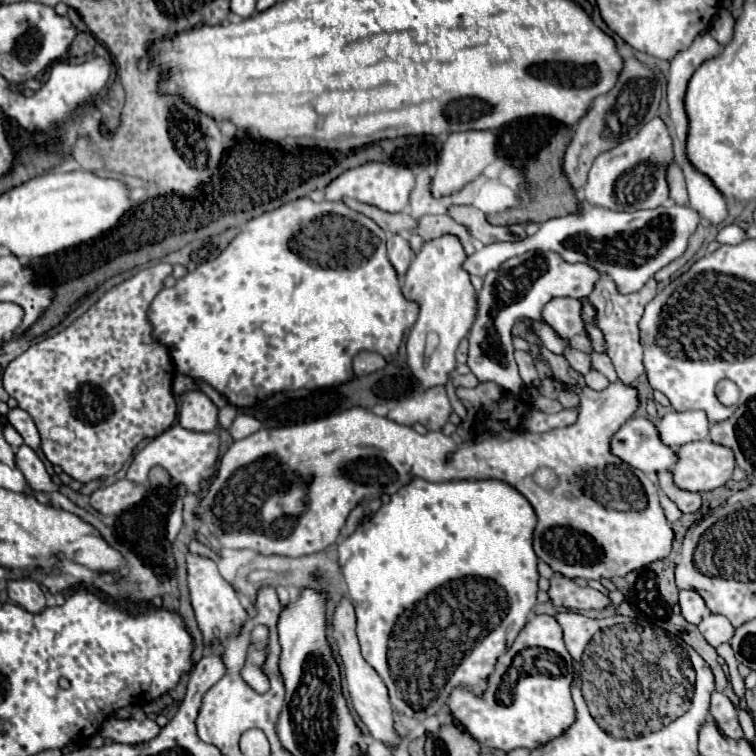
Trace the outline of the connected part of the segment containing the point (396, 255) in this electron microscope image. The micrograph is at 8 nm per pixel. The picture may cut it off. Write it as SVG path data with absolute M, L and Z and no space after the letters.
M392 235L388 237L388 259L392 261L392 267L396 269L398 277L404 277L410 261L412 261L412 249L402 235Z

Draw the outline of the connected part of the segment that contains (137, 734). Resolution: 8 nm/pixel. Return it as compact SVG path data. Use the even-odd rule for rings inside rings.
M110 717L100 727L102 737L110 737L118 743L128 743L128 745L150 741L152 737L158 737L158 733L160 733L160 725L154 719L144 719L144 721L126 719L126 721L120 721L120 719Z

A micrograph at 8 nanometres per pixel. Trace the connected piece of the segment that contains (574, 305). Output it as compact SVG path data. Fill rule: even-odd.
M552 299L544 305L542 317L546 323L564 339L572 339L574 335L588 335L586 323L582 315L582 301L578 299Z

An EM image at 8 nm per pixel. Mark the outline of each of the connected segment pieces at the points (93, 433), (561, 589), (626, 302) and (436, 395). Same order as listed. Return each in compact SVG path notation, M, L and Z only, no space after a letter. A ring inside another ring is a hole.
M158 263L154 267L148 267L148 269L142 269L138 271L134 277L126 279L124 283L116 285L114 289L110 289L108 293L102 295L102 299L92 305L84 315L80 315L72 325L68 325L66 329L62 329L60 333L52 335L52 337L46 337L44 341L28 347L28 351L24 351L20 357L16 357L14 361L10 361L10 365L6 367L6 371L2 373L2 385L6 389L6 393L10 397L14 397L18 401L18 407L24 409L36 423L38 427L38 433L40 433L40 439L42 439L42 451L46 455L46 459L52 463L52 465L60 465L64 473L68 473L72 479L76 481L82 481L82 483L88 483L92 479L106 479L110 475L114 475L116 471L120 471L124 467L124 463L132 457L134 449L138 447L138 443L142 443L144 439L154 439L158 437L160 433L164 433L174 421L176 421L176 401L174 401L174 395L172 395L172 379L174 379L174 373L176 373L176 367L172 365L170 357L168 357L168 351L166 347L162 347L160 343L156 343L152 339L152 325L148 323L146 319L146 309L150 305L150 301L154 299L154 295L162 289L162 281L172 273L172 265L168 263ZM52 427L66 427L70 431L76 433L76 441L70 443L70 445L60 445L60 443L54 443L48 433Z
M558 575L550 579L548 595L556 607L564 607L564 609L598 609L600 611L612 605L608 595L592 587L582 589L572 579L558 577Z
M600 277L600 281L596 281L592 293L588 295L588 303L594 307L596 315L594 315L594 325L602 331L604 341L606 341L606 355L610 357L618 379L624 381L626 385L632 385L642 373L644 373L644 365L642 365L642 345L638 341L638 321L642 319L642 311L646 307L648 301L652 301L656 295L656 281L650 279L640 291L630 293L630 295L620 295L616 291L616 285L610 277Z
M432 387L424 393L402 399L388 413L388 417L396 423L402 425L422 423L428 431L440 431L448 423L450 415L452 405L444 387Z

